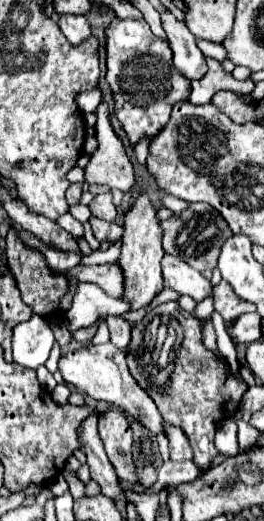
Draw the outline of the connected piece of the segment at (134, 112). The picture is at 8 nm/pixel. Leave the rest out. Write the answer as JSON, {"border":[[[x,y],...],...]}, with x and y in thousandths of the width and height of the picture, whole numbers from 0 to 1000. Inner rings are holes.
{"border":[[[447,38],[402,54],[402,157],[432,184],[432,219],[462,238],[492,284],[538,265],[576,269],[636,234],[652,203],[720,184],[720,154],[652,123],[652,96],[629,77],[591,73],[545,38]]]}

